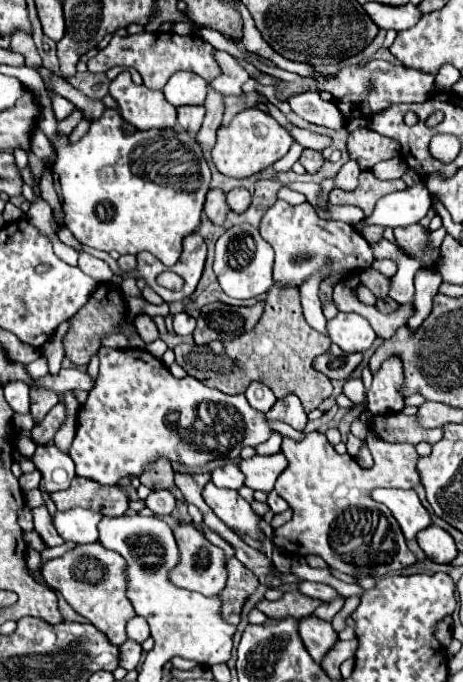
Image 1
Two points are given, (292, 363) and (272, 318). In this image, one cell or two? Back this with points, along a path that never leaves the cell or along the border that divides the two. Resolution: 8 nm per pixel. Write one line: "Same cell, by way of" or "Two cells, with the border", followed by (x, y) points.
Same cell, by way of (276, 341)

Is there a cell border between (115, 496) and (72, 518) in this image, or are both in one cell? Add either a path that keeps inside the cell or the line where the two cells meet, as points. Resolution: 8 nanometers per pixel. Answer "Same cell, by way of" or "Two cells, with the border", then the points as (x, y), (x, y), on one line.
Two cells, with the border (58, 510), (66, 511), (67, 509), (74, 509), (75, 507), (84, 507), (85, 509), (96, 511), (97, 513), (100, 513), (102, 516)

